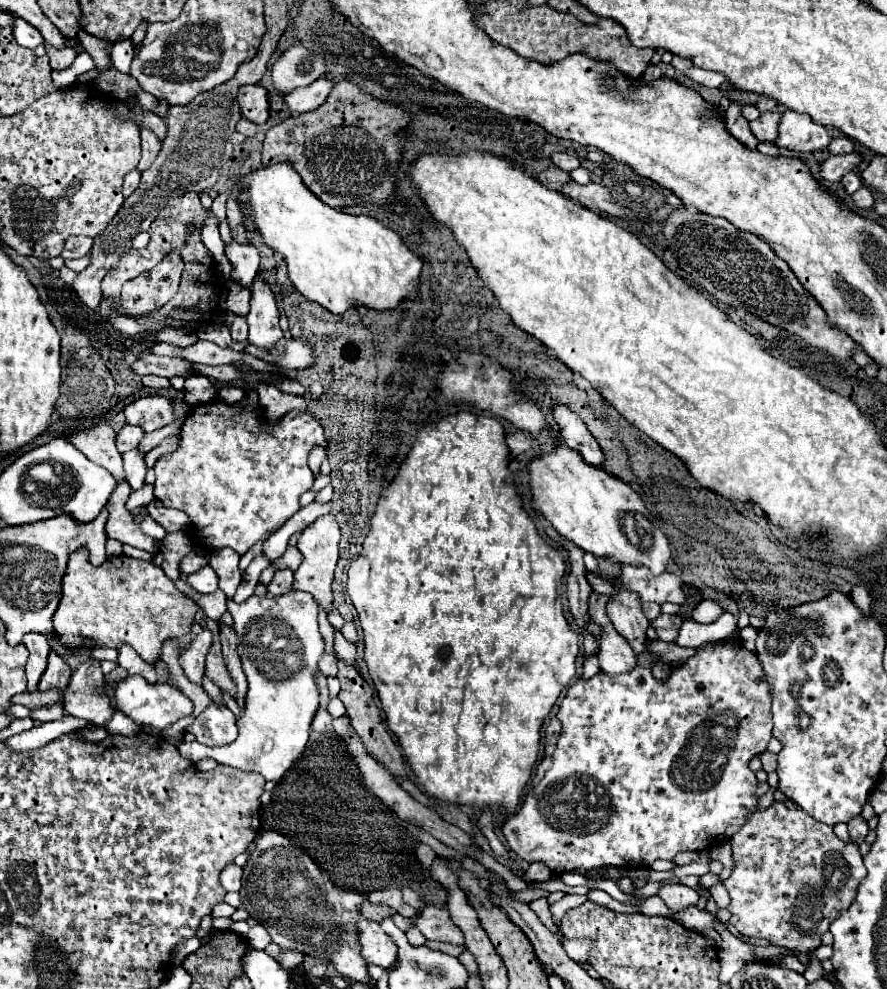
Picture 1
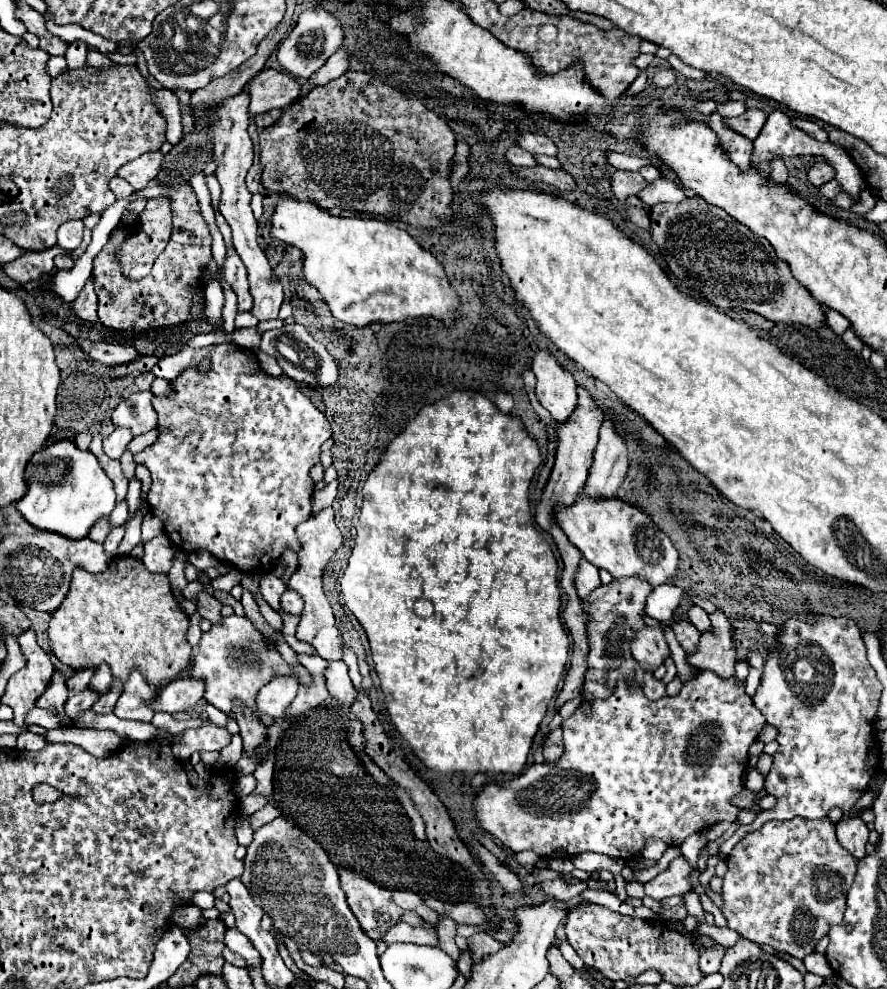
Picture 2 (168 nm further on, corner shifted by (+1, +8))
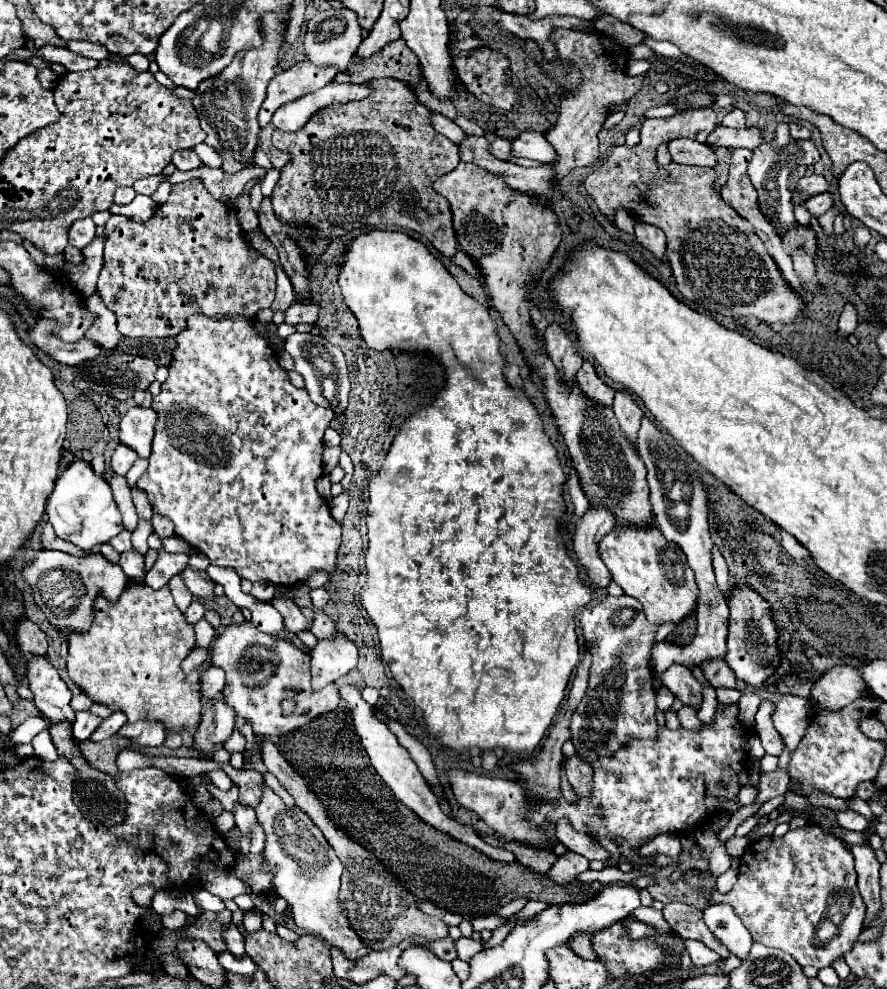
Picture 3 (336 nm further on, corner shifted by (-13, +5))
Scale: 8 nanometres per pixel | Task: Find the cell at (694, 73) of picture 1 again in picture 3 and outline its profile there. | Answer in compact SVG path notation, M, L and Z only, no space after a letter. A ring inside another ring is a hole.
M644 36L642 44L646 44L650 50L654 50L660 56L668 56L668 58L674 58L674 60L680 60L680 56L682 56L682 52L678 50L678 46L672 44L672 42L668 42L668 40L666 42L658 42L658 40L650 38L650 36Z

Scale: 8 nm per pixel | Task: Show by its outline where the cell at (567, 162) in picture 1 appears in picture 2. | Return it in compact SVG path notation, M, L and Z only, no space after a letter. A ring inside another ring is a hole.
M526 133L526 135L520 137L520 143L518 143L518 145L522 145L522 149L526 149L526 151L532 151L534 155L538 155L538 153L544 153L544 155L558 155L556 143L554 143L550 137L546 137L546 135Z

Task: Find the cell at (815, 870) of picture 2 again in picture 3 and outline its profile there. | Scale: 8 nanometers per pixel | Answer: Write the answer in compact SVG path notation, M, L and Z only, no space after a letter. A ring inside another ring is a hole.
M814 824L788 830L782 838L766 836L752 842L740 858L738 879L732 890L728 894L714 896L712 900L728 902L756 942L762 942L770 948L780 948L788 952L800 966L814 966L818 970L832 966L834 960L842 958L848 950L852 950L854 940L862 932L866 910L856 886L852 854L842 846L838 838L826 834Z

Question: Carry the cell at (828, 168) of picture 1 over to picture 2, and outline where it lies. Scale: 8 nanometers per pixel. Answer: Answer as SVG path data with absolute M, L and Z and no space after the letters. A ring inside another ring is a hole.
M814 163L810 167L810 171L808 171L808 181L812 185L824 185L824 183L834 179L834 173L836 171L834 171L832 165L828 165L828 163Z

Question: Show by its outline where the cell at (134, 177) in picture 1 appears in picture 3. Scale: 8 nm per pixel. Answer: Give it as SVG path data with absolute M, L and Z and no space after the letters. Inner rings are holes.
M118 188L116 192L114 192L114 202L116 204L130 204L132 200L134 200L134 196L136 196L136 192L134 192L134 188Z

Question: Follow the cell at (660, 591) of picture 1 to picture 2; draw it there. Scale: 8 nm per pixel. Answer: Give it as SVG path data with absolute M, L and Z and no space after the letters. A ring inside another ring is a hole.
M640 577L614 579L608 585L600 585L590 599L582 601L582 607L590 611L590 667L584 677L584 701L610 695L610 687L622 675L634 675L634 657L630 653L630 639L640 623L646 597L652 593L652 585Z

